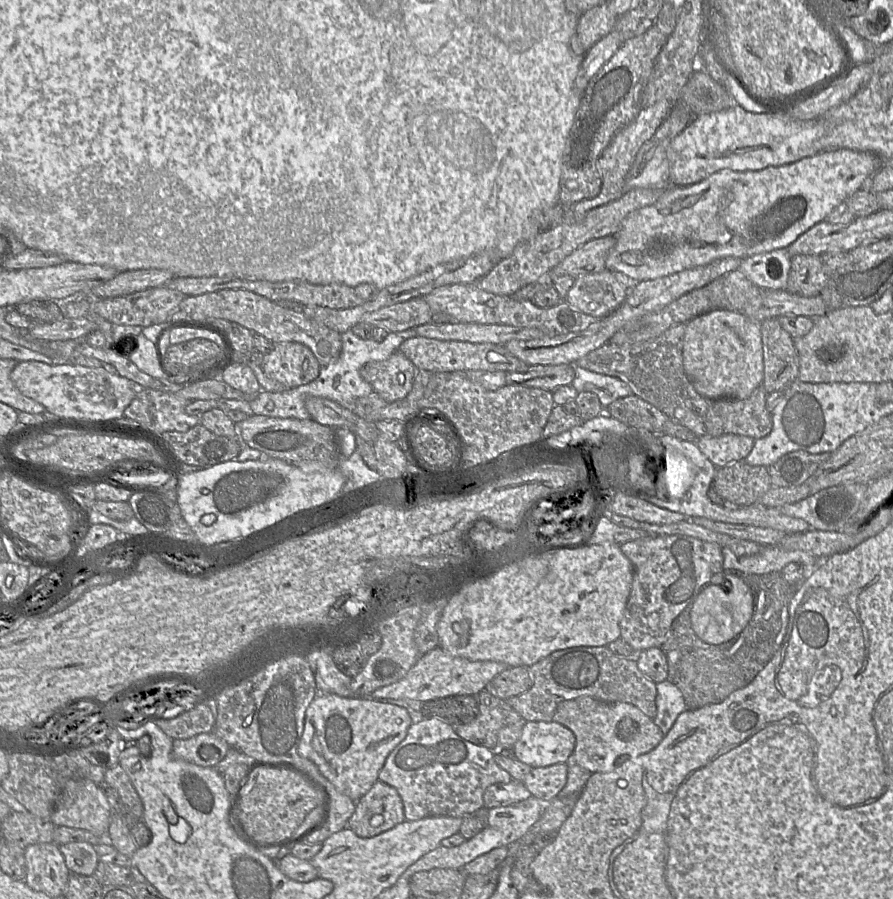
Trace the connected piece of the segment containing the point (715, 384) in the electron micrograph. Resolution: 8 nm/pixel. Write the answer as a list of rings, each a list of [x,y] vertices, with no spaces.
[[[714,309],[686,323],[683,366],[694,389],[710,399],[746,399],[762,385],[763,346],[759,323],[742,312]]]

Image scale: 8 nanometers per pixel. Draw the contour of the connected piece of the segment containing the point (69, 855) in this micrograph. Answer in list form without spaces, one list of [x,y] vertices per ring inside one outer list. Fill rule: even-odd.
[[[71,842],[59,845],[69,872],[92,876],[99,862],[93,845],[87,842]]]

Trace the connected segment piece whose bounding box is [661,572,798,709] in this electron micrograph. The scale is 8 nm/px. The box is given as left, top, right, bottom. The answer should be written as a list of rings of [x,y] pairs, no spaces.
[[[781,572],[742,576],[754,593],[754,614],[739,640],[735,641],[735,636],[720,645],[704,643],[693,630],[689,604],[673,620],[661,646],[667,656],[667,680],[681,691],[688,709],[722,702],[730,694],[747,687],[779,652],[779,646],[786,639],[789,605],[798,585],[788,583]]]

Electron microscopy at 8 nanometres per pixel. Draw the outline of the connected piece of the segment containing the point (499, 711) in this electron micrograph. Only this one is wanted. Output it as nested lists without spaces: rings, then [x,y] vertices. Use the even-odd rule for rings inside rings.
[[[486,690],[478,694],[479,713],[468,724],[452,725],[463,739],[476,745],[498,751],[498,732],[508,725],[524,726],[527,722],[504,699]]]

